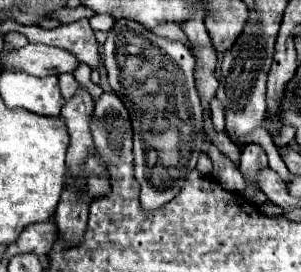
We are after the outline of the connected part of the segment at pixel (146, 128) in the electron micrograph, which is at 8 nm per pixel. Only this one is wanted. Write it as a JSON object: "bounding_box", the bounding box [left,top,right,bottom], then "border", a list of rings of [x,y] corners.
{"bounding_box":[103,19,205,211],"border":[[[115,19],[113,29],[107,33],[103,43],[103,67],[109,77],[111,89],[123,99],[131,125],[133,125],[133,171],[135,179],[141,185],[141,209],[155,211],[169,203],[183,187],[187,173],[191,173],[197,165],[197,157],[205,145],[203,125],[201,125],[201,101],[197,97],[193,85],[193,69],[195,57],[191,49],[181,41],[171,41],[165,37],[147,31],[141,23],[131,19]]]}

